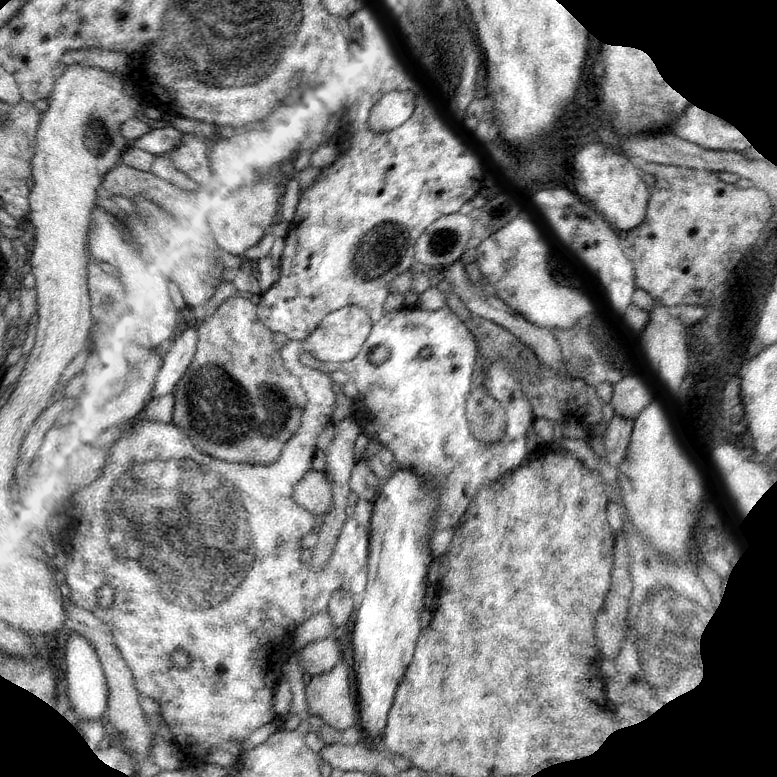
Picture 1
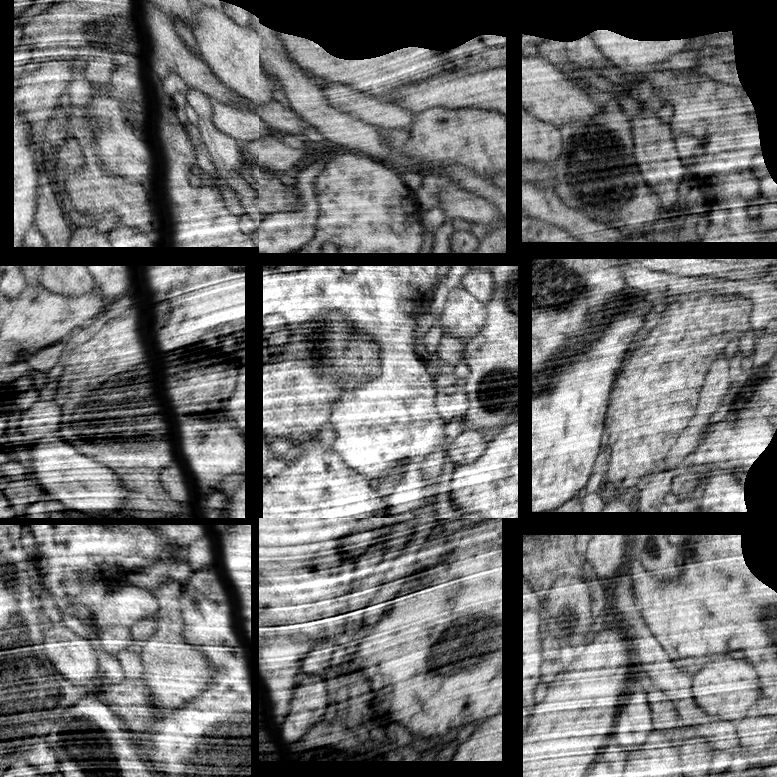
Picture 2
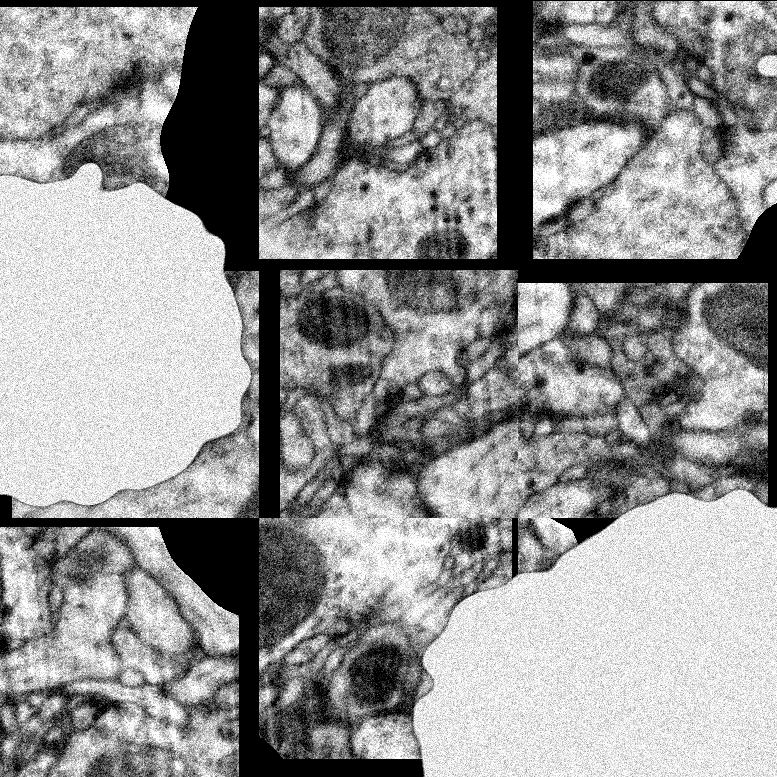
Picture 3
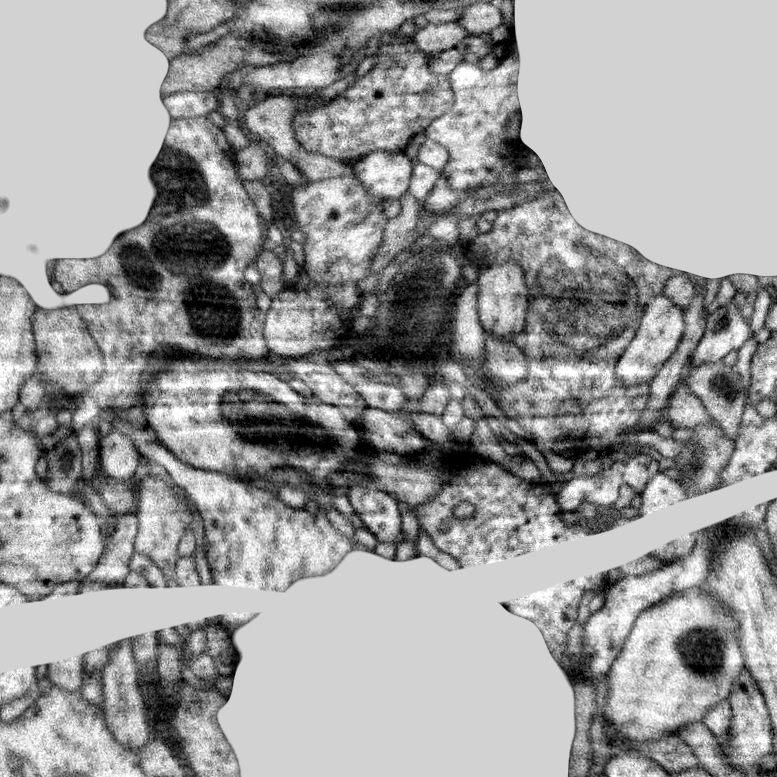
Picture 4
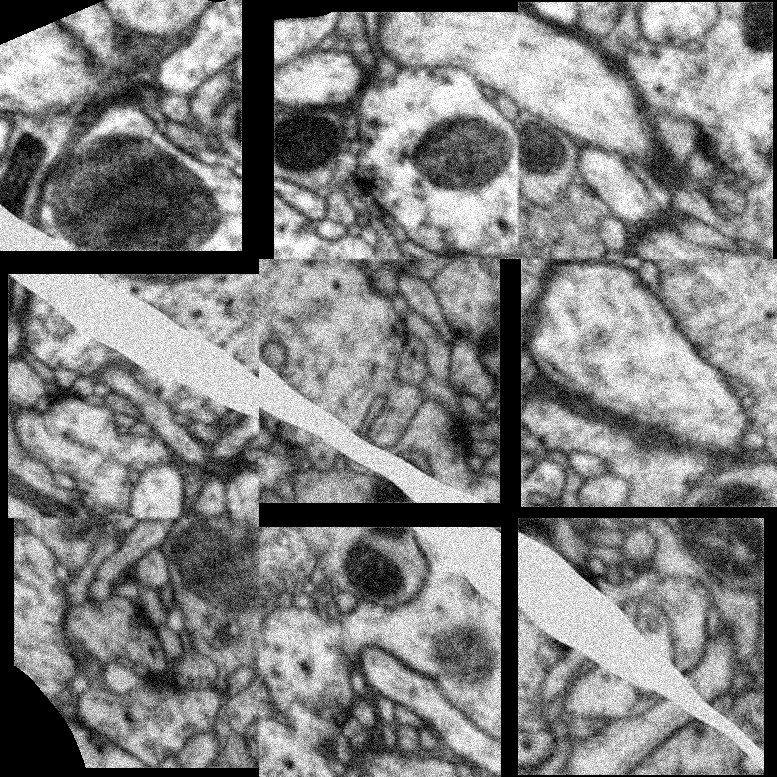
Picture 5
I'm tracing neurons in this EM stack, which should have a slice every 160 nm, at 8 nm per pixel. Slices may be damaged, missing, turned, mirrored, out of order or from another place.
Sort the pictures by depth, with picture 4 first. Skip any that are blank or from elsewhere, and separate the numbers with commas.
4, 2, 5, 3, 1

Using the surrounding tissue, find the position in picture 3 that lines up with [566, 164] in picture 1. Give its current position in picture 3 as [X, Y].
[385, 709]

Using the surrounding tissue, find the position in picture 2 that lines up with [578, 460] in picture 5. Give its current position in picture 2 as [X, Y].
[498, 331]

